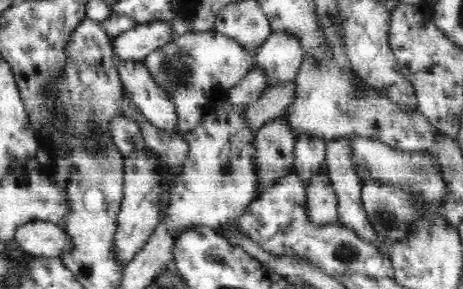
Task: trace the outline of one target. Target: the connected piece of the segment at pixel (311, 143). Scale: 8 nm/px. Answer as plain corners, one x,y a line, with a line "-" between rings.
298,136
295,144
295,161
292,168
300,181
308,185
313,177
322,172
326,160
326,142
315,136

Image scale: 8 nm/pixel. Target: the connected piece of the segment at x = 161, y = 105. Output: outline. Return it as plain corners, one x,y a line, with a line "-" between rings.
143,62
118,64
118,73
126,95
155,128
181,134
174,103
151,81

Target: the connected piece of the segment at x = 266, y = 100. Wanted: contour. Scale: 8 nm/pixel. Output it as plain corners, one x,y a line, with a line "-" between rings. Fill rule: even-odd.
296,82
288,85
278,85
267,89
257,102
245,108
244,125
252,134
258,133
262,126
269,125
271,121
282,117
294,102

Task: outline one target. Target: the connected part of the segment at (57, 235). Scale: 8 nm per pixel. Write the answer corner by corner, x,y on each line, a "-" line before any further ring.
33,220
19,226
13,239
25,254
34,257
60,259
61,254
74,249
68,233
47,220

